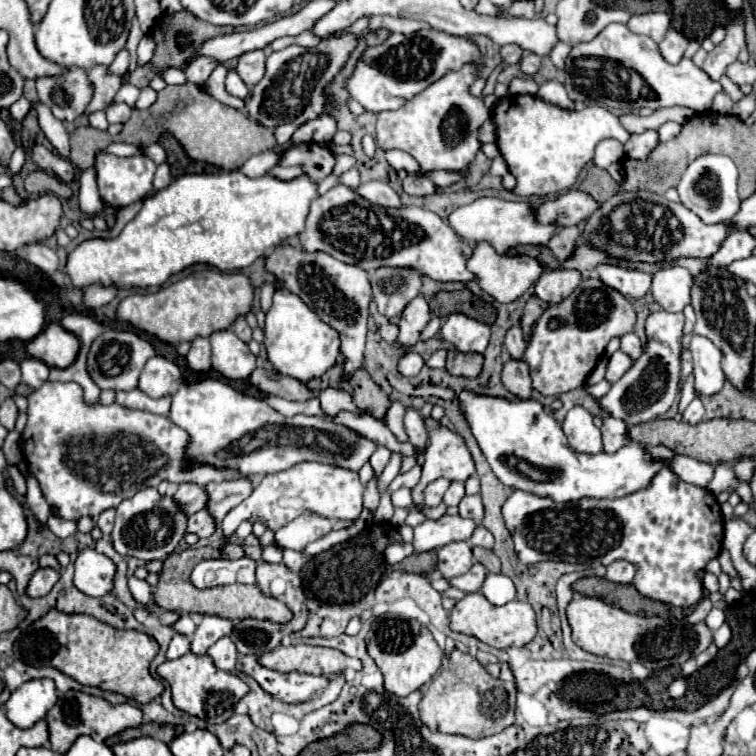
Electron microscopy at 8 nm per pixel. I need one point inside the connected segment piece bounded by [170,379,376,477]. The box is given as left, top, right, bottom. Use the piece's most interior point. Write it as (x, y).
(227, 428)

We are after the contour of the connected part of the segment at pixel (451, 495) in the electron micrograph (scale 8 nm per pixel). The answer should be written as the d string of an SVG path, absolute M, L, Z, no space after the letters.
M454 481L454 483L450 483L450 487L448 487L446 495L444 495L444 503L446 505L458 505L464 495L466 495L464 493L464 485L458 483L458 481Z

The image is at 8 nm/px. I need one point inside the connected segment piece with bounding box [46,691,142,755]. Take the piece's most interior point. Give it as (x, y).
(75, 713)

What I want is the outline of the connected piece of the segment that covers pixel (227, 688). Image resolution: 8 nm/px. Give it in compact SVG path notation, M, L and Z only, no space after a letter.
M186 653L180 659L158 665L156 673L170 683L172 701L180 711L206 719L208 723L224 723L234 713L234 705L248 693L248 685L238 675L216 669L208 655Z

